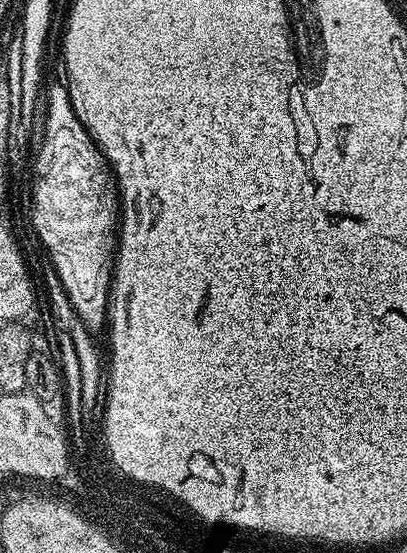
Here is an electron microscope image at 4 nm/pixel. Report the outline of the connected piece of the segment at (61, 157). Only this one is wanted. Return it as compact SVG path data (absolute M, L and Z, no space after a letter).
M62 84L49 89L44 93L42 146L32 157L34 206L30 217L74 313L86 327L105 326L120 236L118 182L110 162L80 123L70 102L69 88Z

